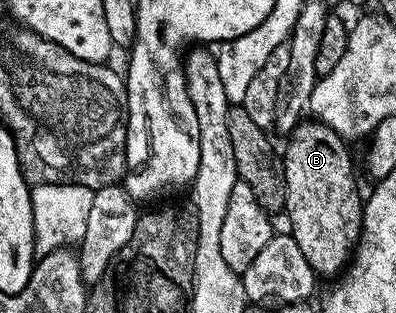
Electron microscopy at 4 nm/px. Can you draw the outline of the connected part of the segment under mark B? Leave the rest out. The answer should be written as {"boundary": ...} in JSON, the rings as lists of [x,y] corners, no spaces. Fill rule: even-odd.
{"boundary":[[[301,121],[288,136],[289,147],[282,156],[286,173],[286,216],[290,233],[298,241],[298,249],[306,261],[310,261],[317,276],[336,277],[348,266],[356,243],[360,240],[360,229],[364,225],[364,203],[360,191],[356,188],[356,175],[352,172],[352,155],[347,151],[345,140],[325,123]]]}

